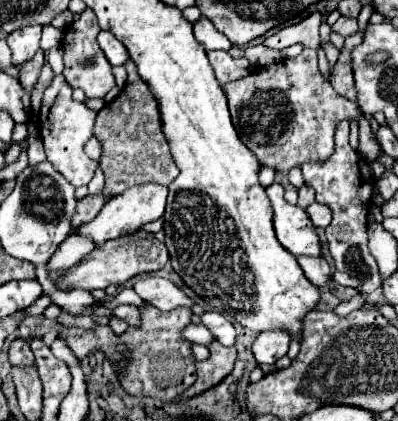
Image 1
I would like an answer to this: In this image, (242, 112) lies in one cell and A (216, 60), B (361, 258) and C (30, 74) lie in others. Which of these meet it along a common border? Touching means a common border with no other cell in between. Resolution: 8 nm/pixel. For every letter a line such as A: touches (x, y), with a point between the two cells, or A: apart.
A: touches (237, 79)
B: touches (333, 145)
C: apart

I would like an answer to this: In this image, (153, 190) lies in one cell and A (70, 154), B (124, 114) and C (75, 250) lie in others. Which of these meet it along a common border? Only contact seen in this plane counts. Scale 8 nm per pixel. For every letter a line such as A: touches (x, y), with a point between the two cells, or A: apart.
A: apart
B: touches (141, 184)
C: touches (88, 237)

